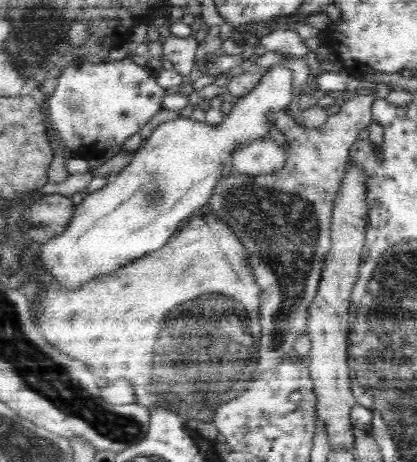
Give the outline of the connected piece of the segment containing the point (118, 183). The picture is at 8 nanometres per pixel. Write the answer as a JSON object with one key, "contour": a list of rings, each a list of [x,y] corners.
{"contour":[[[275,64],[269,67],[262,81],[250,93],[238,97],[232,112],[223,114],[220,124],[210,125],[206,121],[194,121],[179,116],[158,125],[135,151],[127,166],[116,175],[107,175],[107,184],[102,188],[84,195],[83,201],[75,207],[66,230],[42,243],[38,258],[42,261],[43,269],[53,276],[52,282],[64,289],[77,289],[101,274],[111,273],[156,248],[162,248],[194,216],[205,211],[216,183],[222,176],[224,161],[231,160],[231,154],[240,145],[270,138],[269,132],[276,126],[273,126],[274,120],[268,119],[268,112],[289,112],[291,100],[292,73],[285,66]]]}

